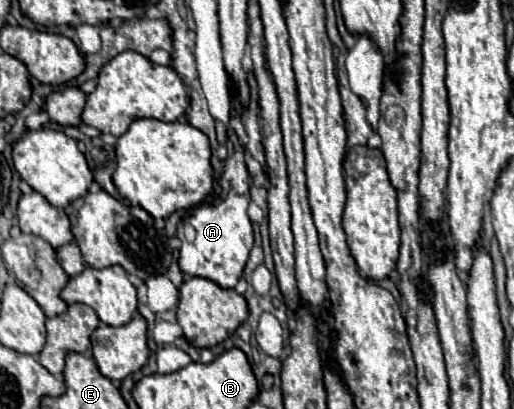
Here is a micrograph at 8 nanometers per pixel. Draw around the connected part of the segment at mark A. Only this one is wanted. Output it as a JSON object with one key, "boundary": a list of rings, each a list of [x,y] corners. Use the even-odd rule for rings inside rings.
{"boundary":[[[231,137],[231,153],[225,159],[223,175],[219,179],[221,193],[215,201],[201,203],[193,213],[188,215],[184,222],[190,223],[192,240],[183,240],[179,251],[179,269],[191,277],[205,277],[217,283],[223,289],[231,289],[237,285],[243,267],[247,263],[249,251],[253,247],[253,227],[247,217],[249,205],[249,171],[243,157],[243,147]]]}

